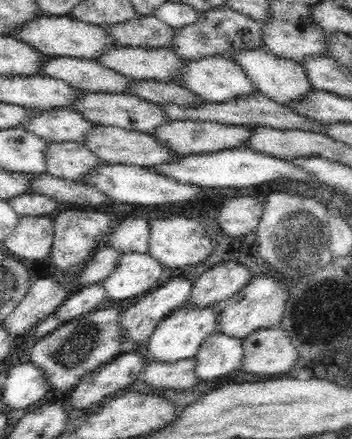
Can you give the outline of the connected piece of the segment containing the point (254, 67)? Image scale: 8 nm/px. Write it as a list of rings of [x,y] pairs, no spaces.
[[[264,49],[238,50],[238,52],[228,52],[227,56],[243,67],[245,74],[252,79],[256,90],[282,106],[290,107],[290,104],[304,102],[308,94],[312,94],[316,89],[302,63],[276,56]]]

